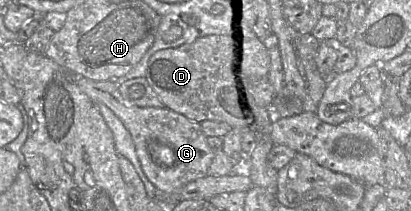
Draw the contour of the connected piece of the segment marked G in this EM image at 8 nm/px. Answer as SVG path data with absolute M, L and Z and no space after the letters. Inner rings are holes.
M80 76L79 88L94 102L109 107L131 134L141 168L161 194L171 194L185 184L208 175L214 150L207 143L200 123L165 107L137 107L123 99L116 81L94 81Z

